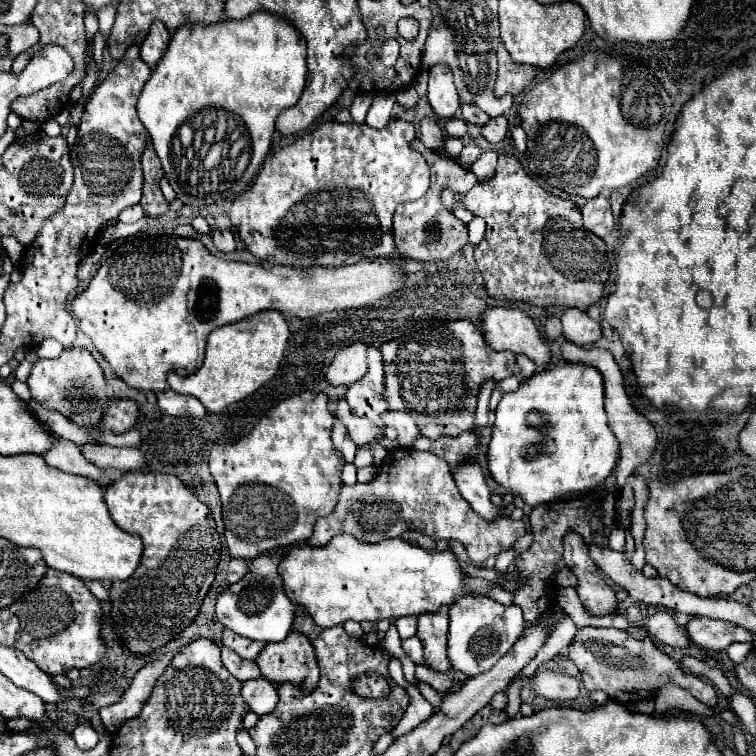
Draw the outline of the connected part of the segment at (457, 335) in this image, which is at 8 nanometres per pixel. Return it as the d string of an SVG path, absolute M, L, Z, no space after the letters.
M469 320L443 322L437 330L413 334L407 340L381 344L385 362L385 400L389 410L411 412L427 438L459 436L473 430L477 394L487 380L499 382L515 374L515 354L489 348L481 330Z

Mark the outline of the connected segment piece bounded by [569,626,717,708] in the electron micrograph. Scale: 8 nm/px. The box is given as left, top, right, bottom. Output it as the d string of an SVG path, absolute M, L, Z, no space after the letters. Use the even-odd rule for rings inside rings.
M591 626L581 628L569 646L569 658L583 672L581 680L589 692L603 690L609 694L611 700L617 700L619 704L653 700L661 688L665 688L667 684L675 684L689 690L699 702L711 708L717 706L715 686L699 680L695 674L679 670L679 664L669 658L661 648L657 648L649 636L639 640L633 638L627 630Z

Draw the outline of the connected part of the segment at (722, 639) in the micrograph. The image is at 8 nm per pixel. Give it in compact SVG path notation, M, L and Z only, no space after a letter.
M693 616L687 622L685 630L697 646L705 650L713 650L713 652L727 650L727 646L733 642L751 642L751 632L723 620Z

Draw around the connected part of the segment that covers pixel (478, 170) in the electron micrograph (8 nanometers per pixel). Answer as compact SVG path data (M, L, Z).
M485 150L471 166L471 172L483 182L489 180L495 174L495 164L497 164L497 152L495 150Z

